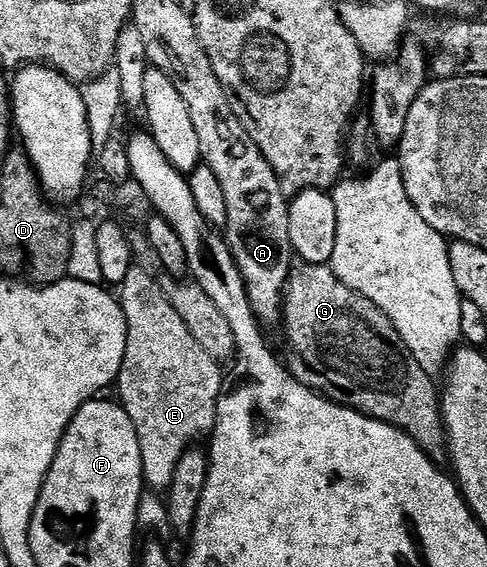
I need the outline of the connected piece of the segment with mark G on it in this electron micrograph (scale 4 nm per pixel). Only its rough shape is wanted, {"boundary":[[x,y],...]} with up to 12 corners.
{"boundary":[[331,265],[288,275],[286,365],[306,388],[446,454],[442,398]]}

